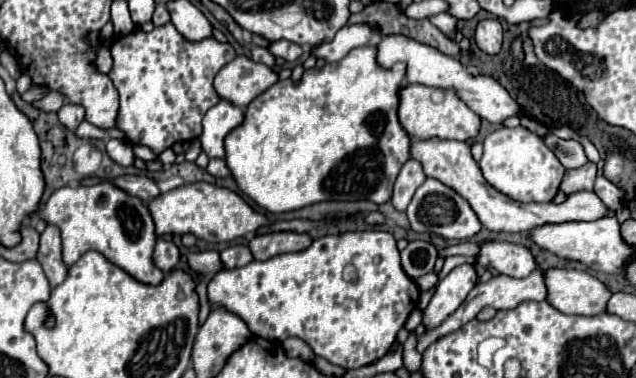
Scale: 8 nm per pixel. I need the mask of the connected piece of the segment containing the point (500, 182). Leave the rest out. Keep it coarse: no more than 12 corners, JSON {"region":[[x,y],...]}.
{"region":[[522,126],[484,140],[488,184],[518,202],[550,202],[566,172]]}

